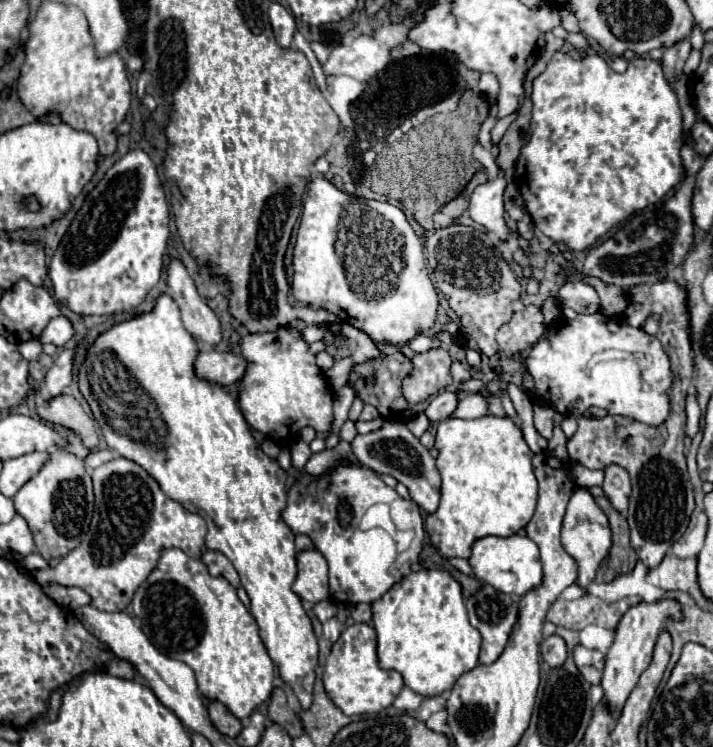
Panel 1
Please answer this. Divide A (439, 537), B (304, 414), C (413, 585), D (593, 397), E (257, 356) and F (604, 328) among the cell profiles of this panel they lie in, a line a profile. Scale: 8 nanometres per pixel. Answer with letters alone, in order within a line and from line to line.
A
B E
C
D F

